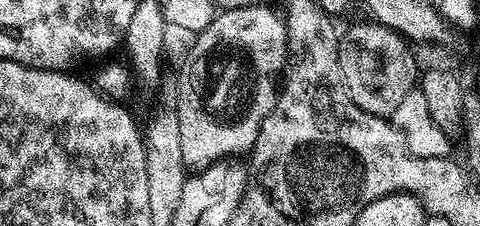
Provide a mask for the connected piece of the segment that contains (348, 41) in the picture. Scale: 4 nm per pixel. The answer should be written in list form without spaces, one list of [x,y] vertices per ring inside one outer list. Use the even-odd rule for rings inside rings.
[[[372,20],[350,30],[342,29],[337,40],[339,72],[343,72],[343,84],[351,100],[380,118],[396,115],[403,100],[411,97],[419,82],[417,58],[412,49],[414,47],[397,31]]]

